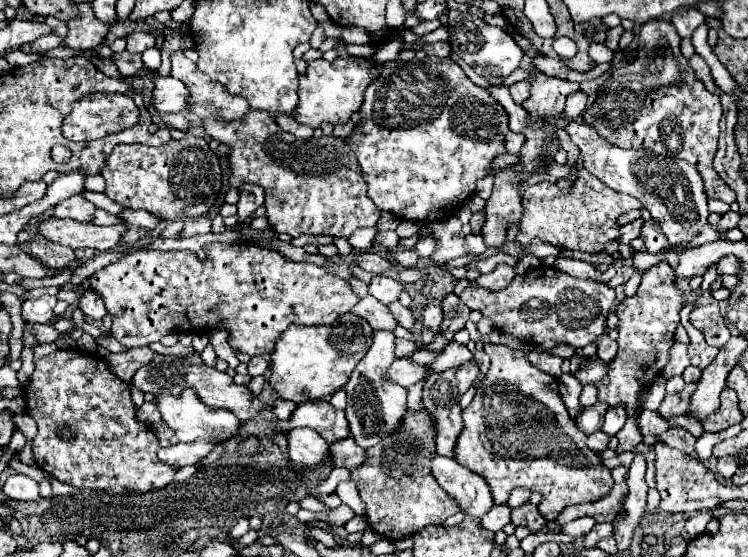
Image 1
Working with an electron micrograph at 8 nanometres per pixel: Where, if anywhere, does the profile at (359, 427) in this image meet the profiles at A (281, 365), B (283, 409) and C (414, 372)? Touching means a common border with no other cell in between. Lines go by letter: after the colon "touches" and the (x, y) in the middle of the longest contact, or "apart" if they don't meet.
A: touches (360, 359)
B: apart
C: touches (390, 379)

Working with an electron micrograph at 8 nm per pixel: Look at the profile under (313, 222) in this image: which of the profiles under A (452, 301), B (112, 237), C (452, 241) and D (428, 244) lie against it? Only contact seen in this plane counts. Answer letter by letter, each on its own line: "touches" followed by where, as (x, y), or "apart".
A: apart
B: apart
C: apart
D: apart

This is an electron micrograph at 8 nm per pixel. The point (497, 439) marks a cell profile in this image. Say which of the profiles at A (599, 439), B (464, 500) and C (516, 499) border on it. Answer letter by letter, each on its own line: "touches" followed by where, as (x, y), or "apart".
A: touches (587, 446)
B: touches (479, 475)
C: touches (517, 488)

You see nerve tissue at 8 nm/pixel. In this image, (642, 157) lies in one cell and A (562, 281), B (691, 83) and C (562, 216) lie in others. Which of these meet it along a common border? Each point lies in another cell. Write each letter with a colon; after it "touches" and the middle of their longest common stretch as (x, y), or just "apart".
A: apart
B: touches (651, 151)
C: touches (605, 183)

